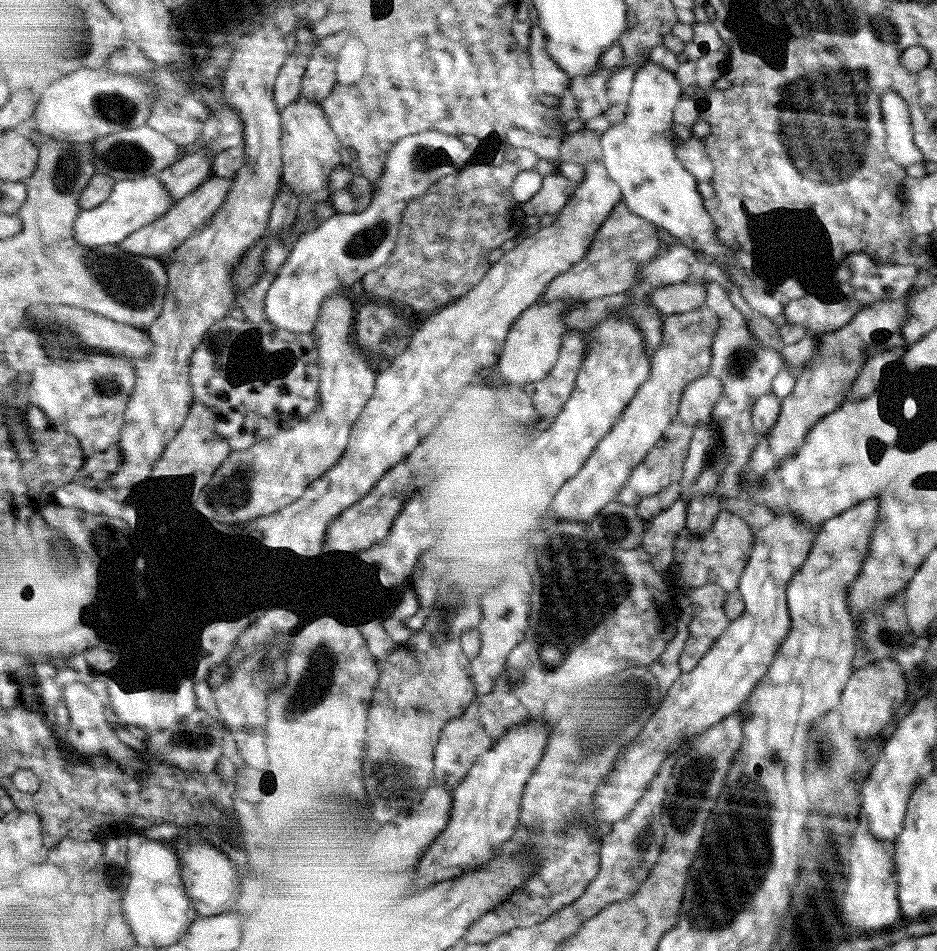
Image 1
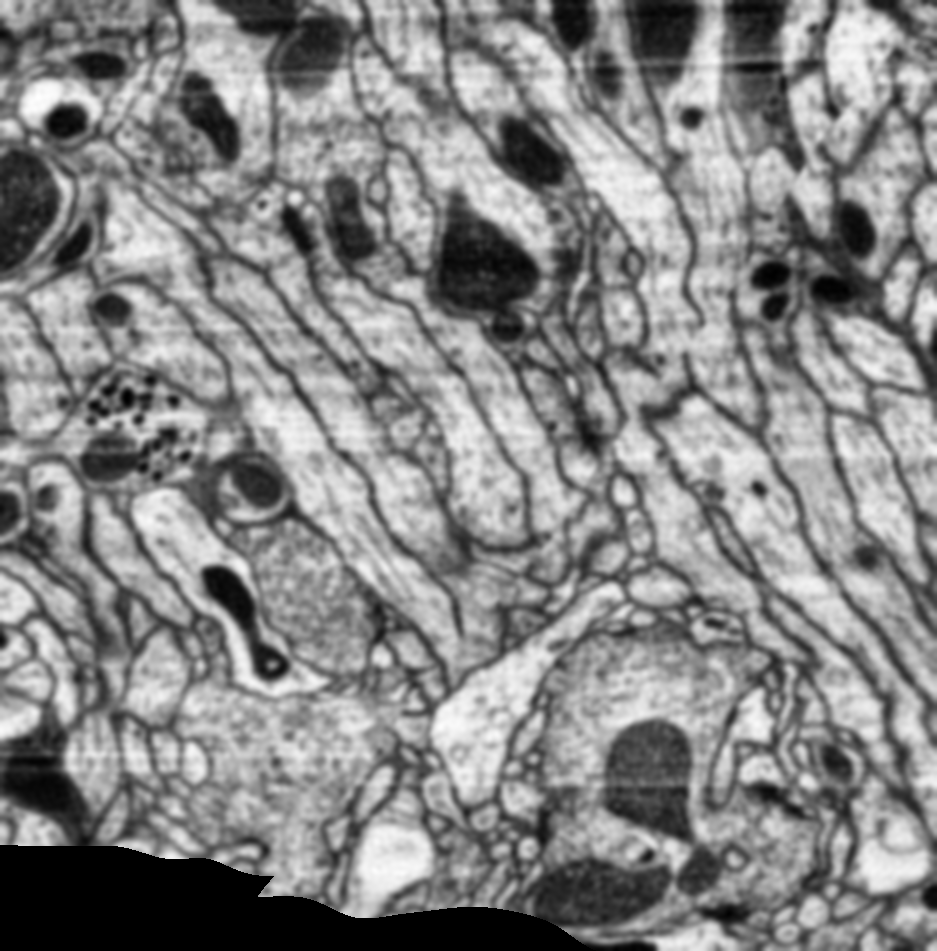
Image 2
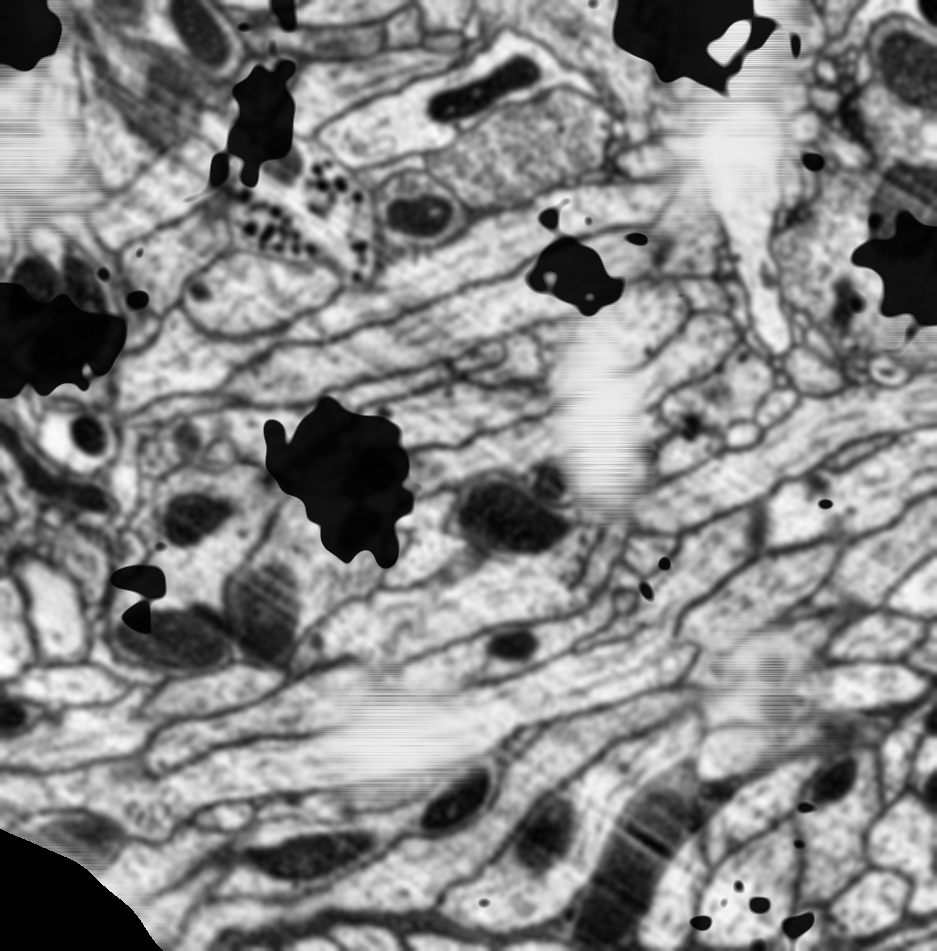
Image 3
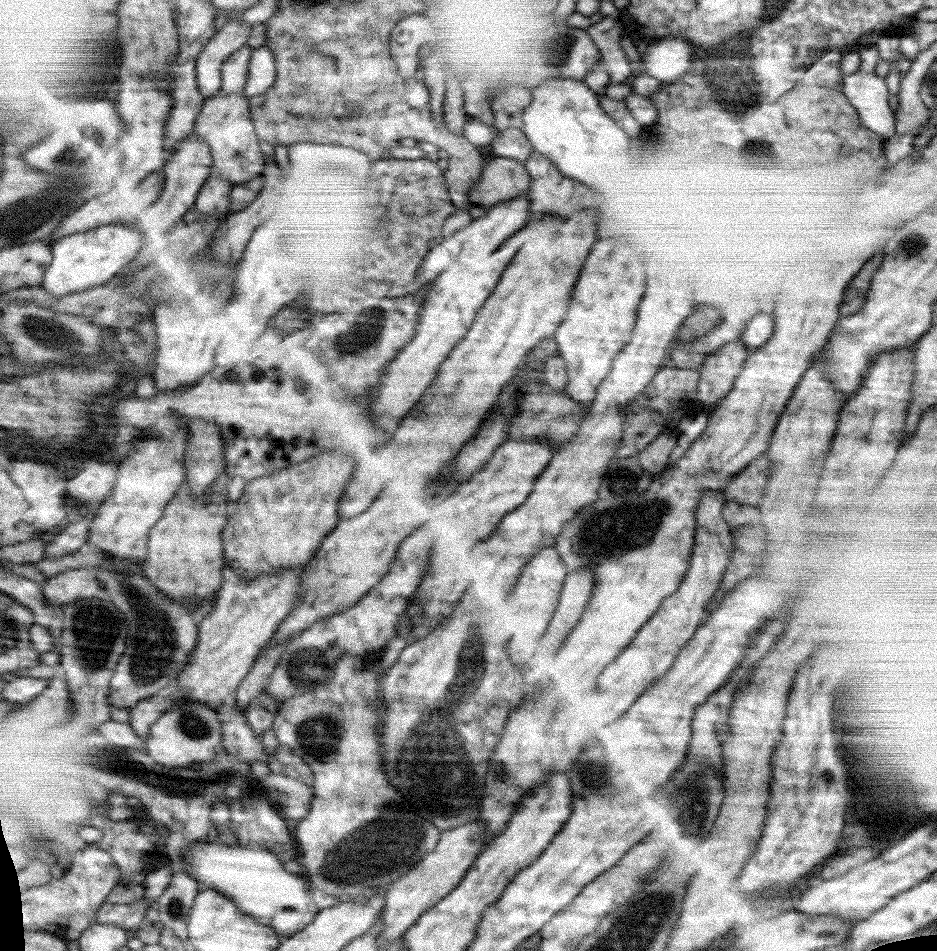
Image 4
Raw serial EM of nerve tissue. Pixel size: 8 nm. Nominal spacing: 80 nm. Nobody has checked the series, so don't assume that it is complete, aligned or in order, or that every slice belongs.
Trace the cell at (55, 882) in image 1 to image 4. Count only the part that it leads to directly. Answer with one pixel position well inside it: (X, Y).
(98, 941)

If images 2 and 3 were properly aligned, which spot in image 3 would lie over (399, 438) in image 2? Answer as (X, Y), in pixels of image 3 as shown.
(517, 329)

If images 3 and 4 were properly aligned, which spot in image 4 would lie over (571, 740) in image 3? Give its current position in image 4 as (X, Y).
(752, 690)

